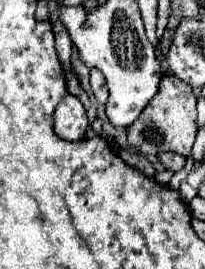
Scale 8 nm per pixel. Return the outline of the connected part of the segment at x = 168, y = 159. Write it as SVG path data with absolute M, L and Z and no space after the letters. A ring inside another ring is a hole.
M162 152L162 154L158 154L158 160L162 162L162 166L164 166L166 170L174 170L174 172L180 170L180 168L184 166L184 162L186 162L184 156L178 156L178 154L174 154L174 152L172 152L172 154L170 154L170 152L168 152L168 154Z

